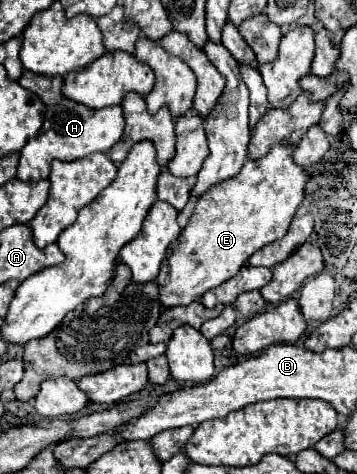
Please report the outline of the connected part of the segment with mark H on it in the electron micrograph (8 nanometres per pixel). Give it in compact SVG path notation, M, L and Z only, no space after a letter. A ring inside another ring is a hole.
M62 98L58 104L54 104L52 108L46 110L46 116L44 116L44 124L40 128L40 132L30 138L26 142L26 146L22 148L20 152L20 164L18 164L18 178L24 180L24 182L38 182L38 180L46 180L48 174L50 174L50 162L54 158L58 160L78 160L78 158L86 158L94 152L108 152L124 134L124 112L120 106L106 106L106 108L88 108L80 102L74 102L74 100L68 100L68 98Z

